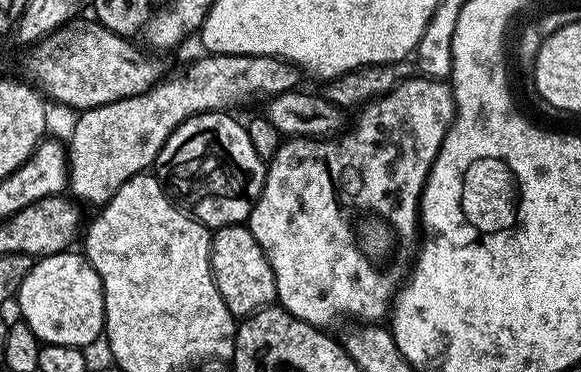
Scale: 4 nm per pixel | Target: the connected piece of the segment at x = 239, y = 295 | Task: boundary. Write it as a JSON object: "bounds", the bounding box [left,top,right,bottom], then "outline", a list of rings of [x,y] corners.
{"bounds":[210,223,277,317],"outline":[[[235,223],[215,228],[211,232],[211,237],[210,265],[214,285],[222,301],[226,301],[226,309],[230,309],[232,316],[247,317],[263,307],[273,306],[277,302],[274,269],[270,269],[270,261],[266,261],[262,245],[254,241],[252,230],[245,224]]]}

